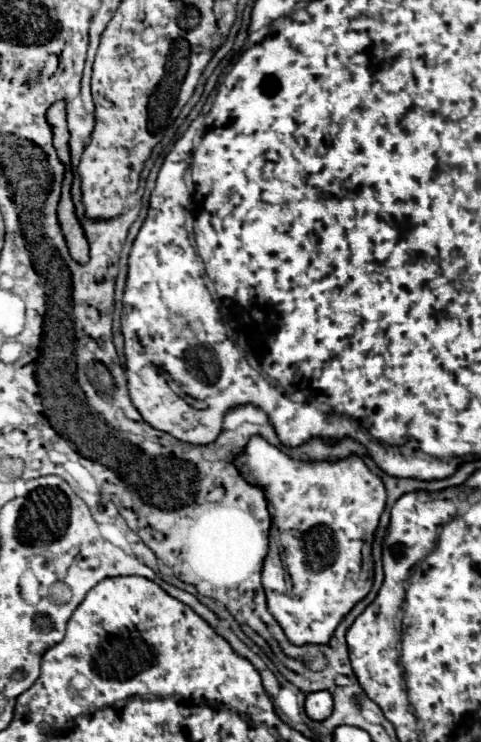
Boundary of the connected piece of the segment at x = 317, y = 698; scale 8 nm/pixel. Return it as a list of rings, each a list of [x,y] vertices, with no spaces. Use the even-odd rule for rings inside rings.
[[[316,691],[316,693],[308,693],[306,695],[306,715],[314,721],[324,721],[330,717],[334,705],[332,705],[332,697],[326,691]]]

